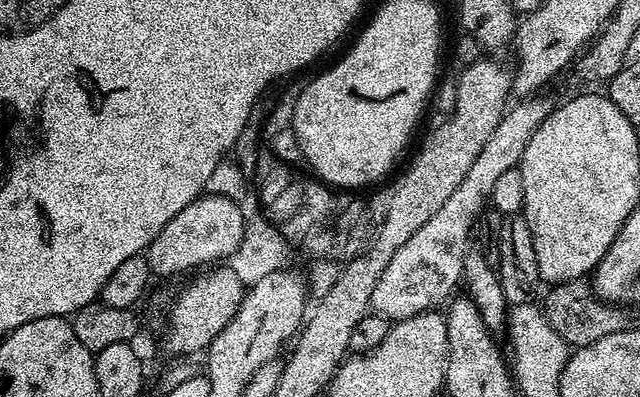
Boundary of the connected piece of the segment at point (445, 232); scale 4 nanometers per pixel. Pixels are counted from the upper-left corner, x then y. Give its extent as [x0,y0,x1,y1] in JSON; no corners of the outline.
[371,98,552,322]

